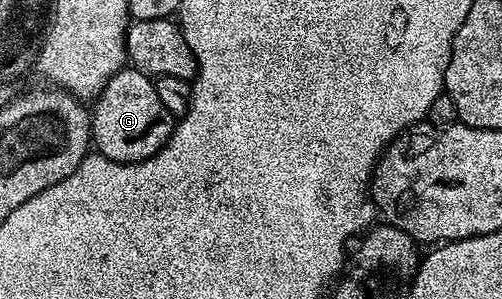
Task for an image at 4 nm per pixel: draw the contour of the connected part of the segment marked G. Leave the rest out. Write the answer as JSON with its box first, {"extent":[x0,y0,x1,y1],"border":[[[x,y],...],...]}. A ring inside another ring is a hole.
{"extent":[90,66,175,164],"border":[[[124,66],[104,84],[103,90],[94,99],[90,115],[91,140],[98,155],[115,162],[134,164],[140,160],[151,158],[169,140],[175,127],[175,118],[159,102],[159,94],[155,90],[153,80],[144,76],[140,70],[132,66]]]}

